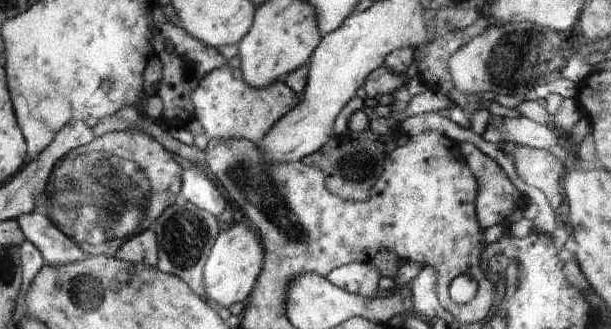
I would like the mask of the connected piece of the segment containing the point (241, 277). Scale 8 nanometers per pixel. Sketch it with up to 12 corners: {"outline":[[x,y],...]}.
{"outline":[[229,206],[203,270],[207,297],[249,299],[264,262],[260,239]]}

